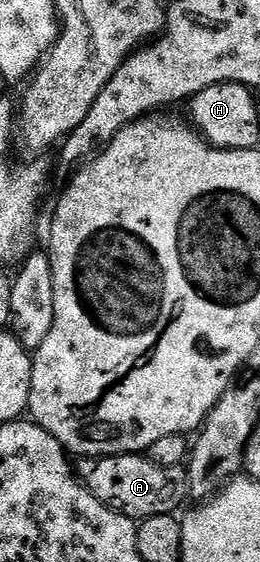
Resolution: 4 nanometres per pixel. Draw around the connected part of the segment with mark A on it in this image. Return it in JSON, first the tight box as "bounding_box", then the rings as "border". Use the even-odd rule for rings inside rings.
{"bounding_box":[77,453,189,522],"border":[[[122,453],[116,457],[80,460],[77,465],[77,476],[93,496],[101,499],[101,503],[105,503],[111,509],[116,509],[118,513],[124,513],[126,517],[135,518],[136,522],[145,521],[147,518],[157,515],[178,514],[183,500],[186,502],[189,497],[186,468],[161,467],[156,461],[151,460],[150,456],[138,453]]]}

